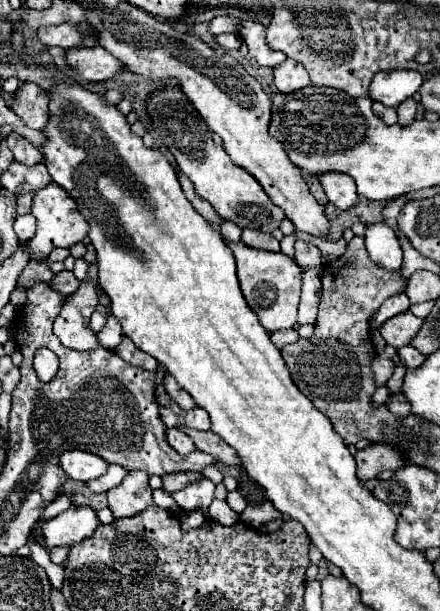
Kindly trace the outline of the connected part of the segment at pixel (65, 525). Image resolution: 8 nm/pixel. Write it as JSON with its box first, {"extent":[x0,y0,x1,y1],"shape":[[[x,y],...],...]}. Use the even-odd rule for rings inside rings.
{"extent":[41,506,99,548],"shape":[[[71,506],[59,516],[47,520],[45,528],[41,530],[45,536],[45,544],[49,544],[49,548],[55,548],[55,546],[73,546],[93,536],[97,526],[99,526],[99,520],[93,508]]]}

